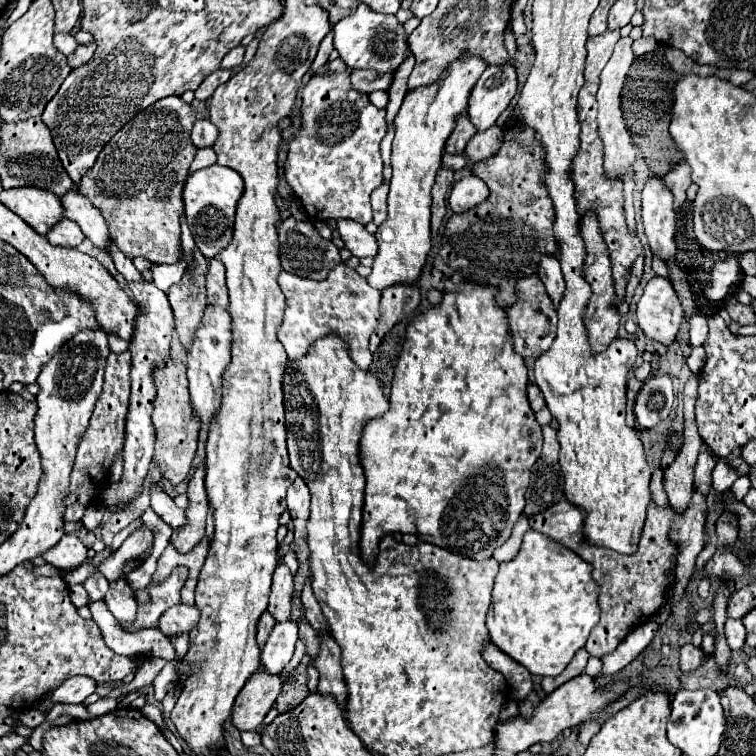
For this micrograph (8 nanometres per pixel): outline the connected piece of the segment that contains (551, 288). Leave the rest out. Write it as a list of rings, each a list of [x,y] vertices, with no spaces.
[[[544,256],[542,262],[540,262],[538,276],[540,276],[542,284],[546,286],[546,292],[548,292],[550,300],[554,300],[554,308],[558,308],[558,304],[562,300],[562,292],[566,288],[564,276],[562,276],[562,270],[560,270],[560,264],[558,264],[558,258],[556,256]]]

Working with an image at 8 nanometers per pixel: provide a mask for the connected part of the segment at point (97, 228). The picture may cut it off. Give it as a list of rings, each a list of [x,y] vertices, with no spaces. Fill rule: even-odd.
[[[76,188],[66,192],[66,196],[62,196],[60,200],[64,206],[64,216],[78,222],[78,226],[94,242],[94,246],[106,250],[110,244],[110,232],[100,210],[94,208],[94,204],[86,200]]]

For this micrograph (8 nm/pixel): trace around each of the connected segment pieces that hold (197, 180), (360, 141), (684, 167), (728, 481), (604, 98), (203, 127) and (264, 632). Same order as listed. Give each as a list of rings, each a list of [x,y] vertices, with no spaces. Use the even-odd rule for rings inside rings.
[[[214,164],[210,168],[194,172],[184,186],[182,198],[186,206],[186,220],[190,226],[190,232],[194,236],[196,248],[208,258],[218,258],[218,254],[230,244],[232,234],[234,234],[234,216],[236,216],[236,206],[238,200],[242,198],[244,192],[244,182],[238,172],[232,168]]]
[[[350,70],[324,72],[308,80],[302,90],[300,104],[300,130],[288,144],[288,156],[284,162],[284,178],[300,200],[300,206],[308,216],[318,220],[354,220],[366,226],[372,220],[370,194],[382,184],[382,158],[380,140],[386,134],[386,112],[376,108],[366,94],[356,92],[350,84]]]
[[[680,160],[664,178],[666,186],[672,190],[674,194],[674,206],[680,208],[686,202],[686,188],[692,184],[690,178],[690,166],[686,164],[686,160]]]
[[[720,458],[714,472],[712,472],[712,478],[714,478],[714,488],[718,492],[726,492],[726,490],[730,490],[732,482],[738,478],[738,474],[730,466],[726,466],[724,458]]]
[[[626,36],[626,38],[620,38],[616,48],[614,48],[614,54],[612,58],[608,60],[606,68],[602,70],[602,76],[600,76],[600,90],[598,90],[598,132],[600,132],[600,138],[604,142],[604,168],[606,168],[606,174],[610,178],[622,178],[626,166],[632,166],[632,136],[626,128],[626,122],[624,122],[624,116],[620,112],[620,88],[624,86],[626,82],[626,76],[628,76],[628,68],[630,64],[634,62],[634,54],[632,54],[632,40]]]
[[[198,120],[192,128],[192,142],[196,148],[210,148],[218,138],[218,128],[210,120]]]
[[[268,610],[260,616],[260,620],[258,620],[258,646],[260,648],[264,648],[264,644],[266,644],[266,640],[268,640],[268,636],[270,636],[270,632],[272,632],[272,626],[276,624],[276,620],[268,614]]]

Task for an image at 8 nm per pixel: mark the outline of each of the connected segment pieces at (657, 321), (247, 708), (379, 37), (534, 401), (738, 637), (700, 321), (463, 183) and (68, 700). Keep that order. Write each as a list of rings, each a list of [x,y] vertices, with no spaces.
[[[654,276],[638,302],[638,326],[644,334],[660,344],[670,346],[684,322],[682,304],[672,288],[672,282]]]
[[[256,672],[236,696],[232,722],[238,730],[256,730],[274,706],[282,688],[282,678],[270,672]]]
[[[360,4],[358,10],[346,18],[342,18],[334,28],[334,48],[350,70],[356,68],[372,68],[380,74],[394,72],[408,56],[406,32],[404,26],[396,20],[396,16],[372,12],[366,4]]]
[[[528,384],[528,402],[530,402],[530,408],[534,412],[538,412],[546,402],[544,402],[544,396],[542,392],[536,388],[536,384]]]
[[[728,618],[726,626],[724,626],[724,632],[726,632],[728,646],[730,646],[732,650],[742,650],[742,648],[744,648],[746,630],[744,630],[744,624],[742,624],[742,620],[730,620],[730,618]]]
[[[696,309],[690,318],[690,322],[688,322],[688,326],[690,326],[690,344],[702,346],[709,332],[708,317]]]
[[[468,174],[454,184],[450,198],[448,198],[448,206],[452,208],[454,214],[462,214],[462,212],[478,206],[486,198],[488,198],[488,186],[480,178]]]
[[[74,676],[64,680],[54,692],[52,692],[52,702],[58,704],[82,704],[92,692],[96,690],[96,682],[88,676]]]

